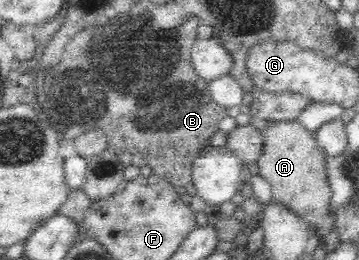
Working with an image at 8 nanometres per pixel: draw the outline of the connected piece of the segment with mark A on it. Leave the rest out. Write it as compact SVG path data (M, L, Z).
M273 121L263 128L263 154L259 156L257 166L259 174L272 188L268 204L283 205L290 208L303 222L307 223L312 235L322 237L335 231L336 215L333 212L331 198L333 191L327 175L327 155L318 145L315 134L295 121Z

